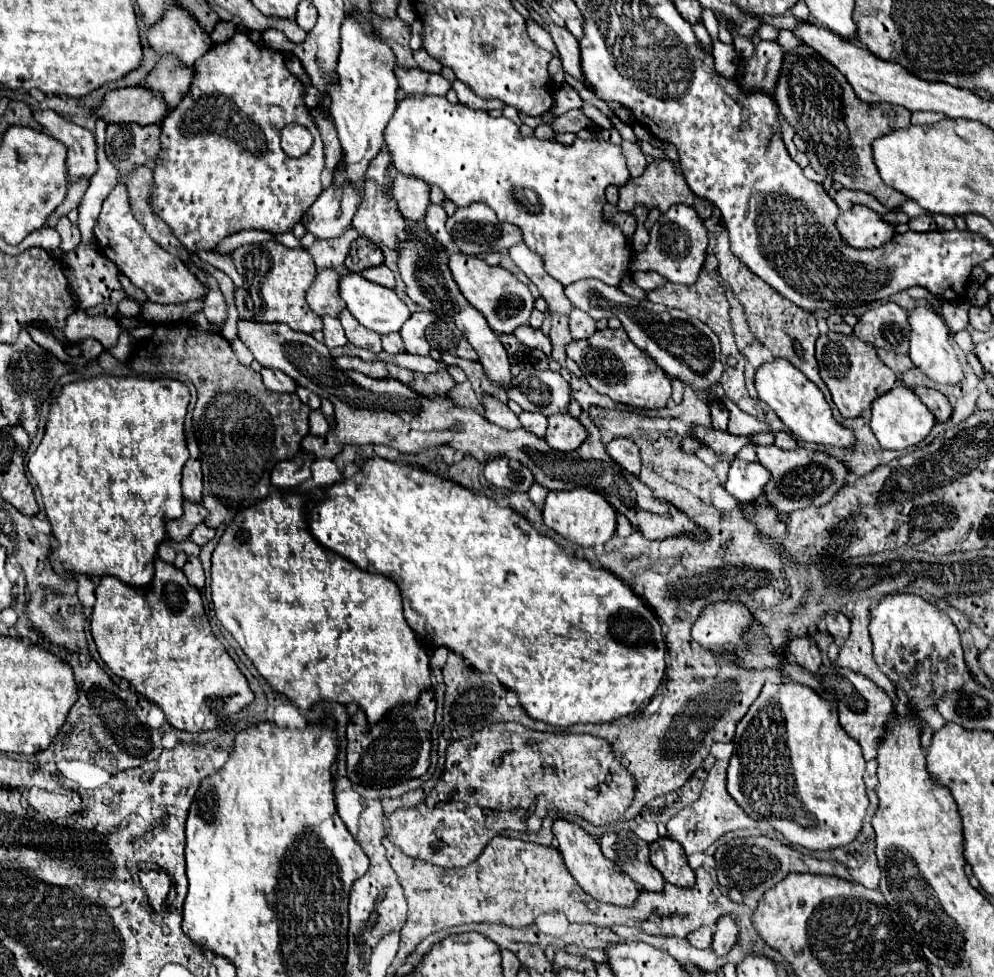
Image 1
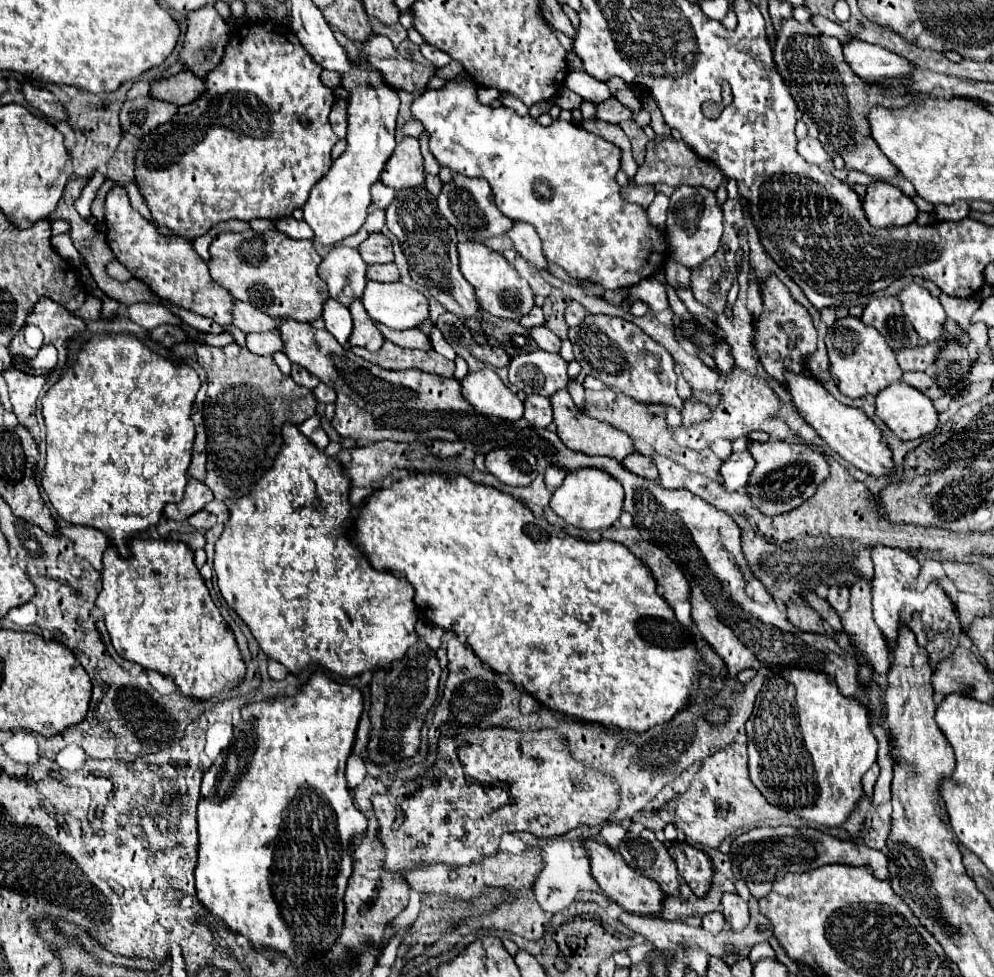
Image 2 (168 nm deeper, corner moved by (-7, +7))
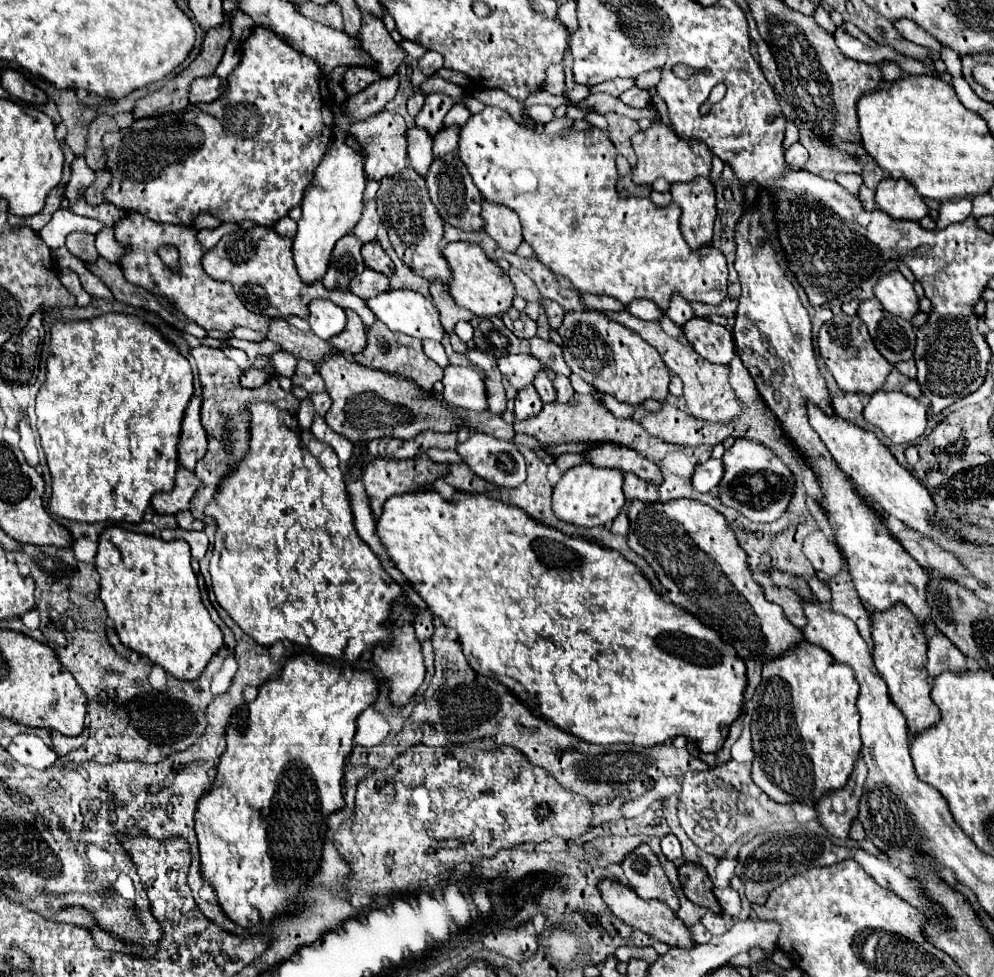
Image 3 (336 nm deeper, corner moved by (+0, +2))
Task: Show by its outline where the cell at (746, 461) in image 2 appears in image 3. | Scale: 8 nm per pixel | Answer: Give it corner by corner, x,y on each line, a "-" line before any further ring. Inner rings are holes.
708,459
706,463
696,465
692,475
692,487
700,493
708,493
710,489
716,489
716,483
720,483
722,473
724,473
724,467
720,459

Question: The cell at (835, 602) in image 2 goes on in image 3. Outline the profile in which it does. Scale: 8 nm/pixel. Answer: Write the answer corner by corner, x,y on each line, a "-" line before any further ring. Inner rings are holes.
810,577
808,579
808,585
810,585
810,589
812,589
812,593
814,593
814,597
818,599
818,601
822,601
822,603
830,603
830,589
828,589
828,585
824,583
824,581
820,581
818,577

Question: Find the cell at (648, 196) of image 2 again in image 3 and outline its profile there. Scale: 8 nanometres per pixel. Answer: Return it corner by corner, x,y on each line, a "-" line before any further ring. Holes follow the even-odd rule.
624,175
618,179
618,193
624,197
648,197
652,193
652,185
636,185
632,175

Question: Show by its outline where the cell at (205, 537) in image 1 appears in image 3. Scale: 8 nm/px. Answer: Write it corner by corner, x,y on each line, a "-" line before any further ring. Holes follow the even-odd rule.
180,511
180,513
176,515
176,521
178,521
178,525
180,525
182,529
190,529
190,531
192,531
192,529
196,529
196,531
204,529
204,523
198,521
198,519
194,519
190,511

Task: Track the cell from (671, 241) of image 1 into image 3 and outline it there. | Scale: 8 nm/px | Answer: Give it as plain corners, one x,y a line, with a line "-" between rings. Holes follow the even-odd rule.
696,177
688,183
672,183
672,201
682,207
680,229
686,243
696,249
712,241
716,219
714,185
708,177

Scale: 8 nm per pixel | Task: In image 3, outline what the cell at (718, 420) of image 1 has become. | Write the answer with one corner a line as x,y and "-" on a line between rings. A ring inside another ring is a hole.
690,319
682,325
686,339
692,347
712,363
730,363
734,357
732,333
708,319

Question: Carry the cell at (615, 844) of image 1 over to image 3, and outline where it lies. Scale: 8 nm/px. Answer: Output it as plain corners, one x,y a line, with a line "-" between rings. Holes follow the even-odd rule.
642,843
634,853
628,855
622,863
622,871
638,897
646,901
658,899
666,903
672,911
678,911
678,895
674,893
658,857
648,845

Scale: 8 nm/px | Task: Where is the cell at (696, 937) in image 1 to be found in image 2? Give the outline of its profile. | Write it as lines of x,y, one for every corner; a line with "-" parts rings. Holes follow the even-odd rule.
715,910
715,912
707,914
707,916
703,916
703,924
701,924
701,926
703,926
705,930
717,934
717,932
723,930
723,926
725,926
725,918
723,918
723,914
721,914
719,910

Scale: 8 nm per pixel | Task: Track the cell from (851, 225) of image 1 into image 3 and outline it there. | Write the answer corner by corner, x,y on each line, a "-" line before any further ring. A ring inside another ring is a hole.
882,179
876,189
876,205
894,219
920,221
928,215
922,195
908,179

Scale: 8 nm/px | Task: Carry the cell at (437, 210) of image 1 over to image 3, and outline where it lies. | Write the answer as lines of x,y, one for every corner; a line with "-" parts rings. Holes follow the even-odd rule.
414,125
414,127
408,127
406,131
406,137
408,137
408,163
412,169
420,171
420,175
426,175
428,171
428,163
432,163
432,135

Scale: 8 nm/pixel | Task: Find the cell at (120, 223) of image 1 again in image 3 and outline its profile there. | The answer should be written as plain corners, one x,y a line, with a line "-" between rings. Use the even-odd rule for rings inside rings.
130,211
120,223
116,223
114,231
116,231
116,239
120,243
128,243
132,247
132,251
128,255
124,255
124,259
120,261
124,277
130,283
144,287
150,293
158,293
158,295
172,299
176,303
178,311
182,311
186,317
196,321
206,331
216,333
220,337
228,335
234,327
250,327
256,331
268,331
268,323
272,321
272,317
254,315
252,311
248,311
242,305
242,301
238,299
238,295
234,293
230,283
216,281
206,273
202,275
202,271
204,271
202,269
202,247
200,247
200,243
196,243
196,231
192,231
190,227
156,223
156,221
152,223
152,219
-
162,245
178,245
182,271
178,271
178,273
168,271
168,267
162,263
162,259
158,259
156,251

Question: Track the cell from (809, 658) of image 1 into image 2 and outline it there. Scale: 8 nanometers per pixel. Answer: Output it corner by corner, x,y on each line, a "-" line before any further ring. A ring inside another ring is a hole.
797,600
795,604
787,606
787,616
795,628
801,632
815,632
815,634
825,634
825,626
821,616
807,606
807,602

